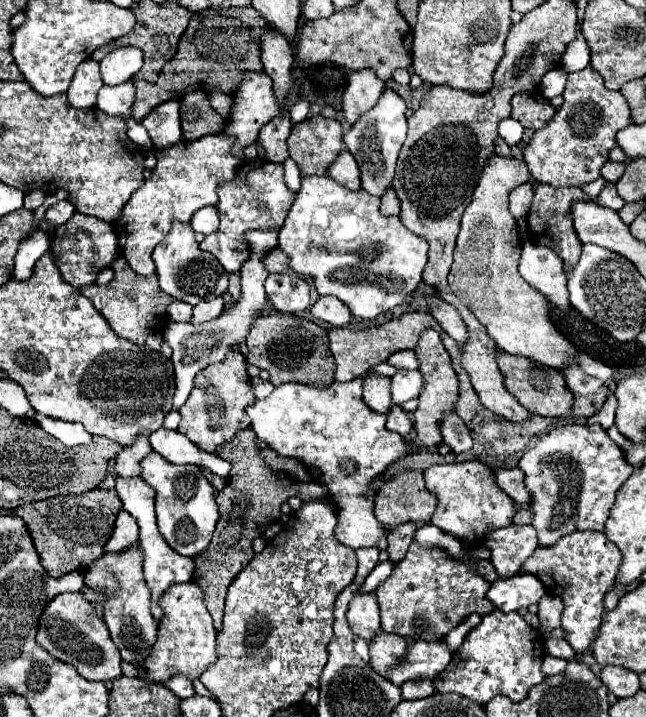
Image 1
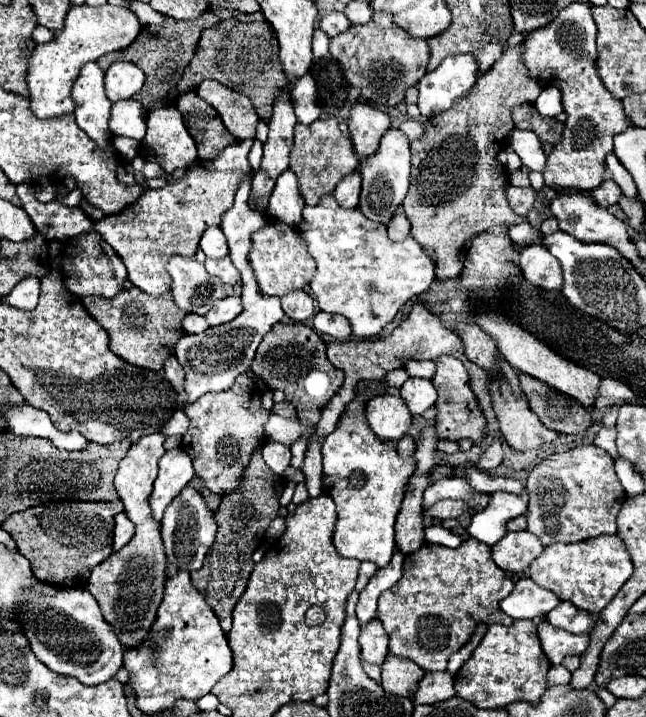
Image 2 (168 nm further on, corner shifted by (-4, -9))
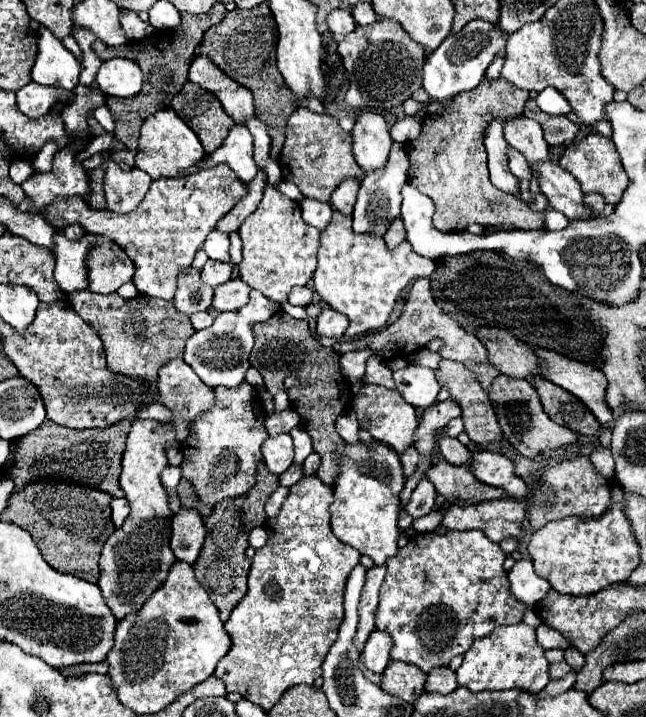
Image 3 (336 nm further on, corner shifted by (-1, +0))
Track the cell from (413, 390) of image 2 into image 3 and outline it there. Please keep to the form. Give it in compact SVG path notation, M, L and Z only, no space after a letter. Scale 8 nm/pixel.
M409 363L405 369L393 373L397 391L401 397L413 405L413 407L429 407L435 403L435 397L439 393L439 383L435 381L435 373L427 367Z

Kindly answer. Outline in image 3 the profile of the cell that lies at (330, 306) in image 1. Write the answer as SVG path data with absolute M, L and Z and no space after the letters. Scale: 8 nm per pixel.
M323 309L317 317L317 333L319 335L327 335L327 337L335 337L335 339L341 339L345 329L347 329L349 321L347 317L343 317L339 311L333 311L333 309Z

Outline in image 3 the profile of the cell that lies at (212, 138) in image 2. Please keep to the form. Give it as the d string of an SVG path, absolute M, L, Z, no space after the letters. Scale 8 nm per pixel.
M187 81L173 97L171 107L195 131L205 153L213 153L225 141L229 133L229 115L213 93Z

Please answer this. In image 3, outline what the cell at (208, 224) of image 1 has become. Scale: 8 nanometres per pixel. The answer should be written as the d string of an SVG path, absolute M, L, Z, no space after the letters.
M213 229L203 243L203 251L209 255L209 259L229 261L229 237L227 237L227 233L219 233L217 229Z

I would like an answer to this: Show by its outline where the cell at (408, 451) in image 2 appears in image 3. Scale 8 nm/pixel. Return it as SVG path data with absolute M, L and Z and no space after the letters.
M411 447L411 449L405 449L401 455L401 463L403 463L403 469L405 469L405 475L411 475L419 463L419 453Z

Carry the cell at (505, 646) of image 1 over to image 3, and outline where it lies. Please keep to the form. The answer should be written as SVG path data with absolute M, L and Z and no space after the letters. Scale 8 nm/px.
M527 623L499 625L489 635L475 639L457 669L457 683L473 693L523 689L535 695L545 689L549 683L549 661L545 659L543 647L535 641L535 627Z

